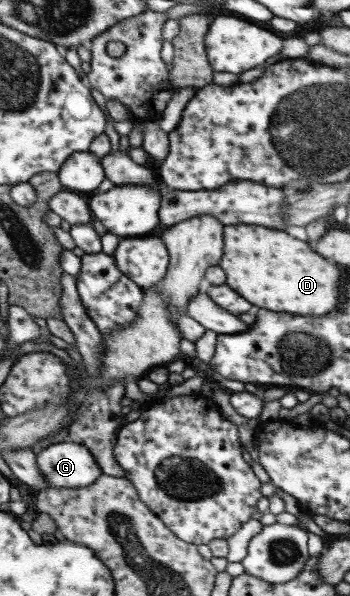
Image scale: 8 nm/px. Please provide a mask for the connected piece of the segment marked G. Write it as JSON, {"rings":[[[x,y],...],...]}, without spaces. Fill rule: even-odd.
{"rings":[[[67,439],[42,448],[34,459],[48,488],[89,486],[102,473],[87,448]]]}

